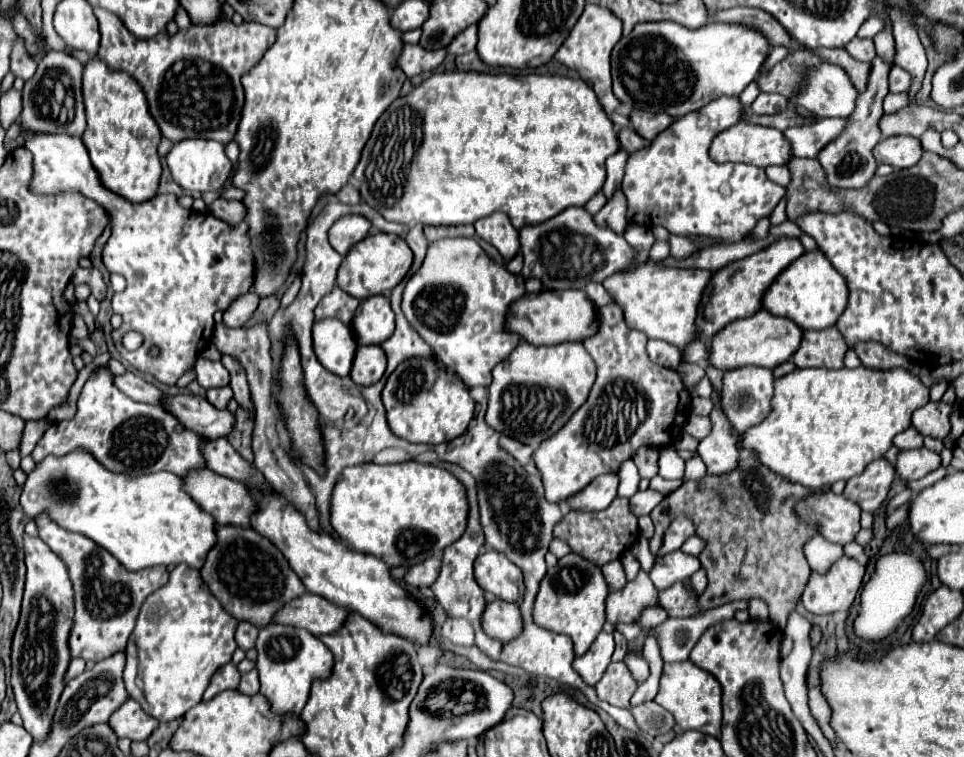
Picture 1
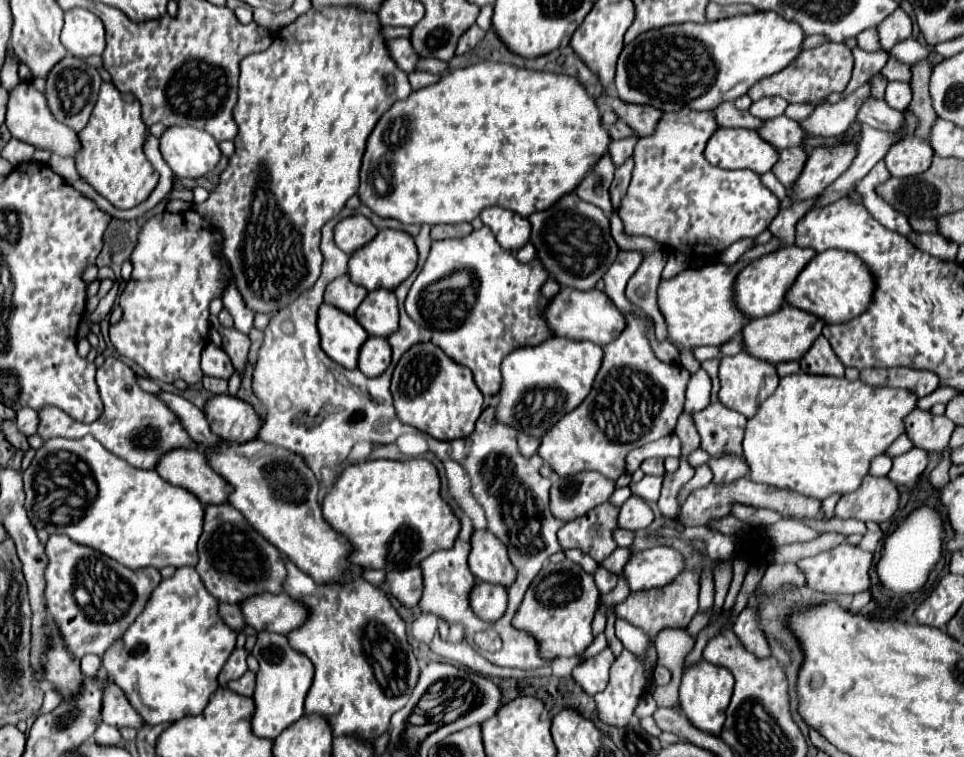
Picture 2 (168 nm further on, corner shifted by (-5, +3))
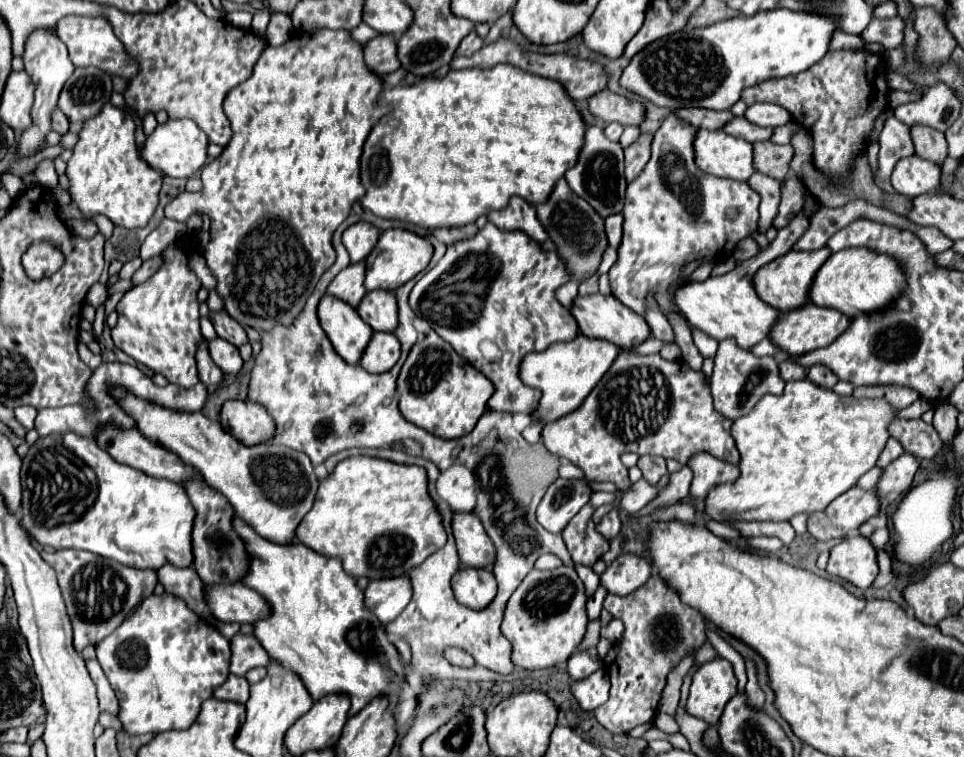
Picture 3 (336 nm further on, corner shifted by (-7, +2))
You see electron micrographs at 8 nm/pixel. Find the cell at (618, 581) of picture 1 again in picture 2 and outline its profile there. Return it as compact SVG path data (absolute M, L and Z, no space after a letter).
M598 567L598 571L594 573L594 579L596 579L596 585L598 585L598 589L600 589L602 595L610 593L610 591L616 587L616 583L618 583L618 575L610 573L610 571L604 569L604 567Z

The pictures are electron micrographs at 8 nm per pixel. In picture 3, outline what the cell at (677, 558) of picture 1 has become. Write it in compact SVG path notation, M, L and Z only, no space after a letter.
M622 554L600 574L600 586L606 588L608 594L628 596L640 588L652 574L652 566L644 556Z

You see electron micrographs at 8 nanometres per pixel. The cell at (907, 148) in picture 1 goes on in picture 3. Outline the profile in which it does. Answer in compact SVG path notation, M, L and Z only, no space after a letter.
M910 156L896 164L890 182L898 194L916 198L920 194L930 194L938 188L940 168L928 160Z

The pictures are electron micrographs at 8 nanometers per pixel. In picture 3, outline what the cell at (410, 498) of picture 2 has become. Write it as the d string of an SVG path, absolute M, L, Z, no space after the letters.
M350 456L338 462L336 468L324 480L320 480L316 502L298 524L296 538L320 554L334 554L342 558L344 570L350 576L364 576L368 580L408 574L408 570L420 566L432 552L438 552L446 544L442 518L426 492L426 470L420 466L394 464L370 456Z

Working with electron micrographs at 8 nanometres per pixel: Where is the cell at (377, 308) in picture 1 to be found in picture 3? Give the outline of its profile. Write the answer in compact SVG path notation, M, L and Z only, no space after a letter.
M372 290L358 304L358 314L376 332L394 332L398 326L398 304L396 294L388 290Z

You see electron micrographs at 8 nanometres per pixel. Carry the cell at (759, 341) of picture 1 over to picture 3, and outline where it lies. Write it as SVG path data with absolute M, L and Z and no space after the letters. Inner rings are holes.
M804 304L796 310L790 310L788 314L782 314L776 322L776 326L770 332L770 340L780 346L784 352L792 354L792 356L802 356L806 352L824 348L828 344L832 344L848 326L850 326L850 318L840 314L840 310L834 308L826 308L826 306L816 306L816 304ZM840 318L842 318L842 330L840 330Z

